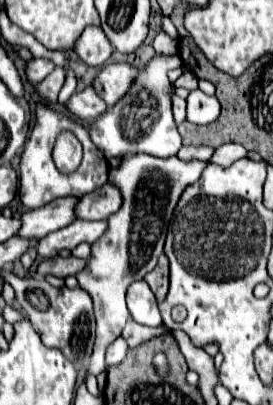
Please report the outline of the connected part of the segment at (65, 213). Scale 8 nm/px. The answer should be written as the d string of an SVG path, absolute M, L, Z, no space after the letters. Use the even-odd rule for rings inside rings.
M68 196L68 198L52 200L50 204L46 204L42 208L24 212L20 236L44 238L50 232L56 232L58 228L72 224L78 218L76 210L74 210L76 200L78 200L78 196Z

